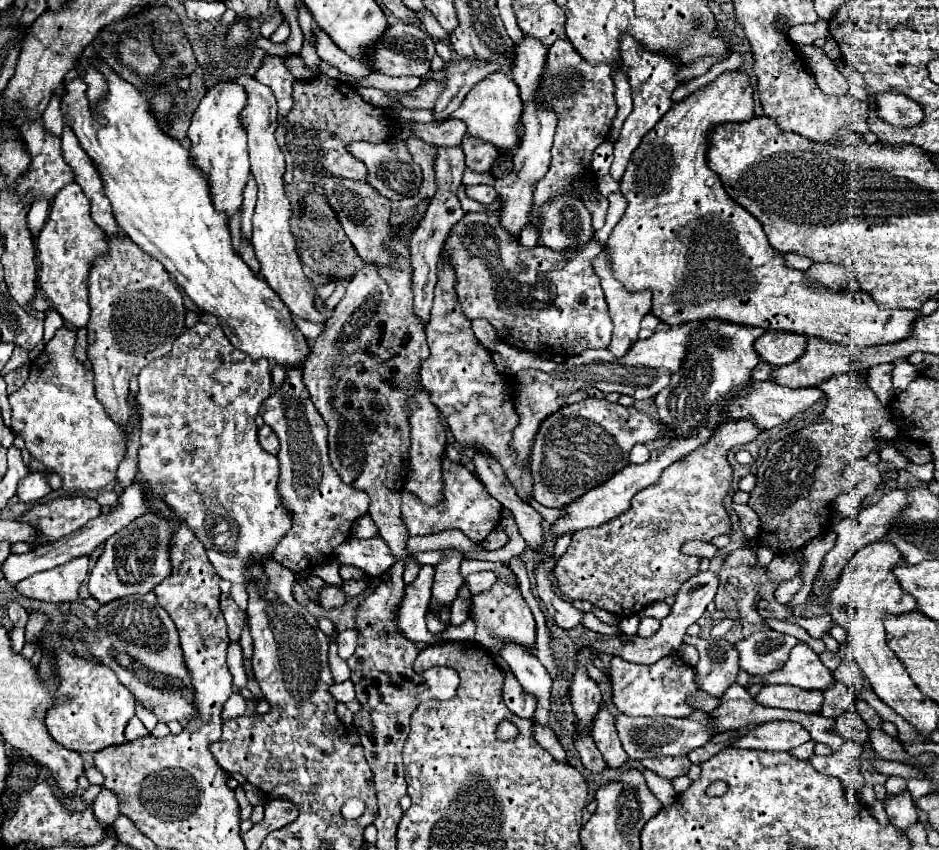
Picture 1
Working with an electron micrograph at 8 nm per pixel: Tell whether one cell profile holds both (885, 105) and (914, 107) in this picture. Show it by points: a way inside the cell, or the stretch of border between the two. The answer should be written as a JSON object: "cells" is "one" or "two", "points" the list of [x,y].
{"cells":"one","points":[[890,103]]}

